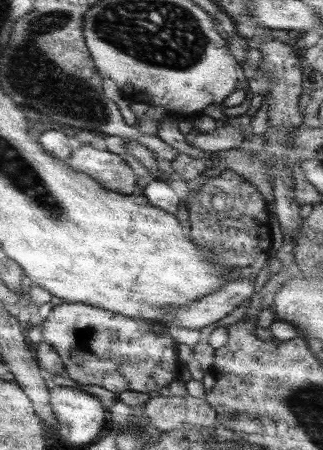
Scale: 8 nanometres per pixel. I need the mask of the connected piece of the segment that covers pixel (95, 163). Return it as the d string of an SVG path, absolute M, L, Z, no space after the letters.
M80 144L66 163L75 171L83 172L105 188L124 195L131 195L136 188L133 169L127 161L115 153Z

